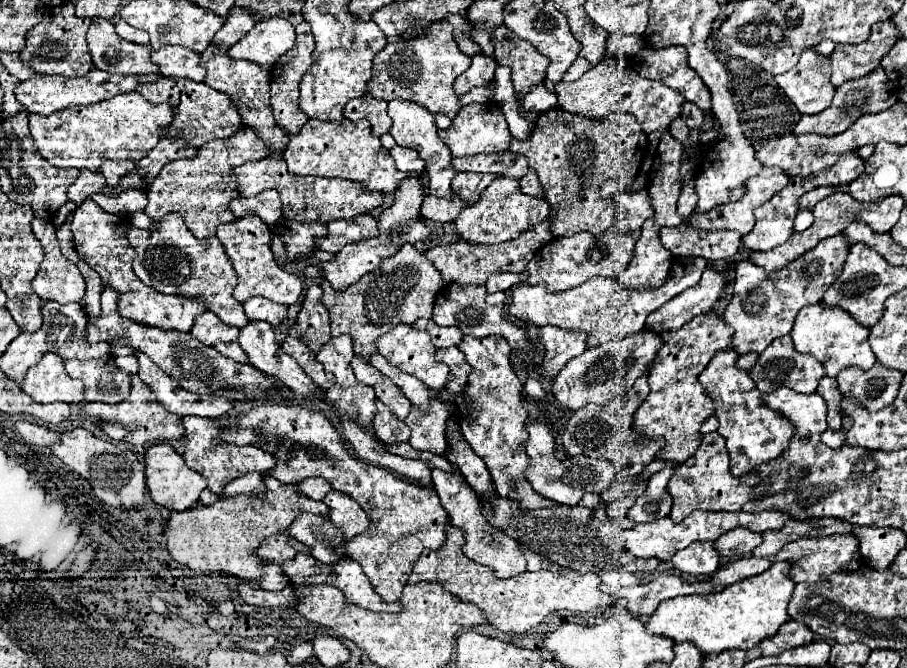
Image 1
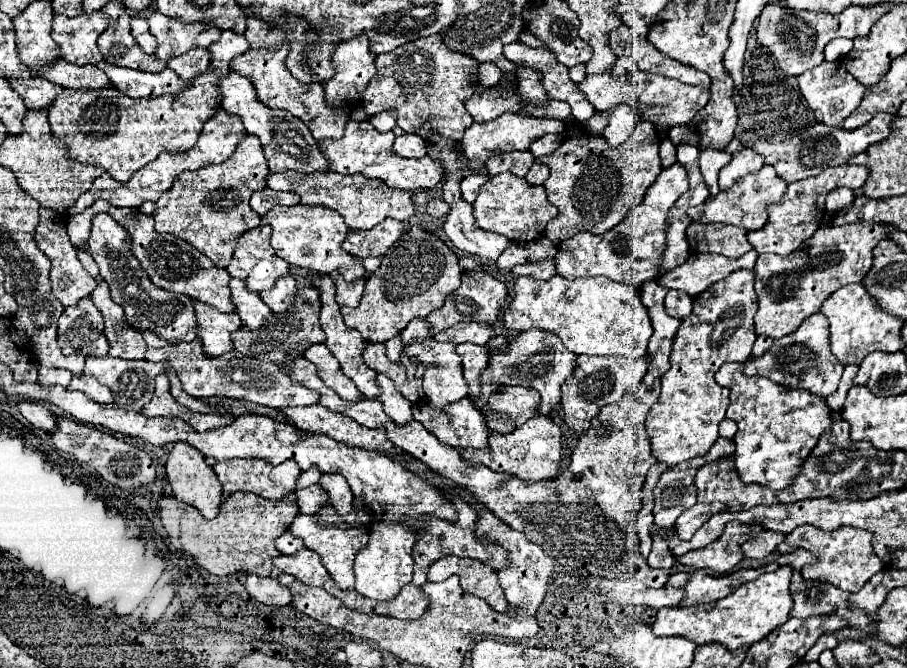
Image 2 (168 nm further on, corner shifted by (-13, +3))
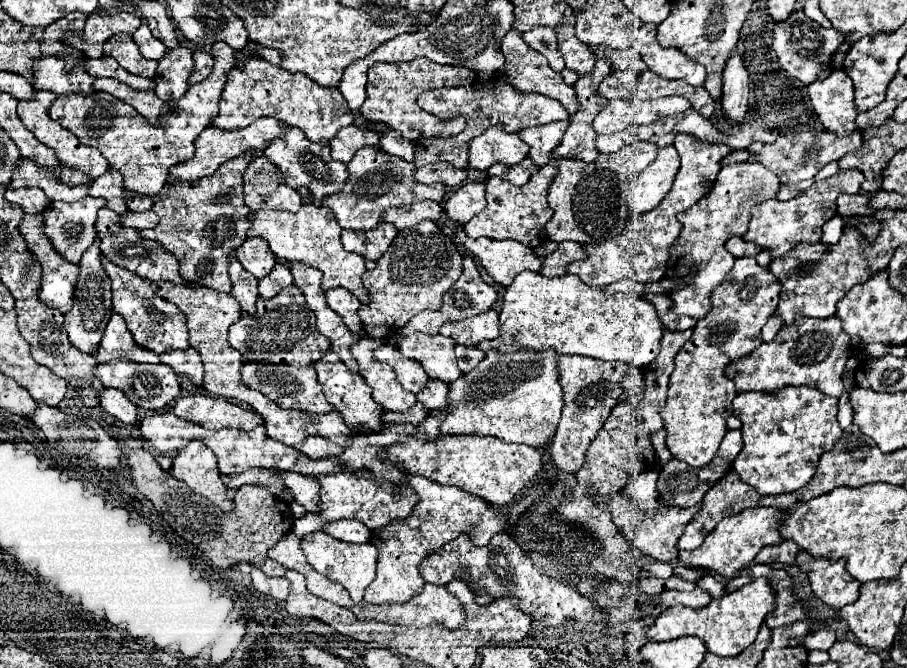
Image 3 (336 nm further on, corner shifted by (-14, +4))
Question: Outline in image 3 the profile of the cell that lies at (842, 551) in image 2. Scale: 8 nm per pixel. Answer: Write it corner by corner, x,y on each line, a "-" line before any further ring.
797,552
797,566
807,574
811,588
831,608
841,608
859,598
859,582
845,570
843,560
815,558
809,552

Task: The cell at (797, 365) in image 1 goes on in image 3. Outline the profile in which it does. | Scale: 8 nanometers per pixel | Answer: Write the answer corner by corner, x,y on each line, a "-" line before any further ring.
799,318
791,326
783,326
771,342
763,342
749,356
731,362
725,374
735,382
737,392
759,390
775,392
785,386
809,386
827,396
843,394
843,370
849,360
849,336
841,330
841,322
831,318

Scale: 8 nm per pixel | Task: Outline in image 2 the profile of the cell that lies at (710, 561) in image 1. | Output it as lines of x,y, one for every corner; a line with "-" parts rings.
730,521
716,541
712,541
704,549
684,553
678,561
694,569
712,569
720,575
726,575
744,559
742,543
746,543
748,539
748,525
740,521

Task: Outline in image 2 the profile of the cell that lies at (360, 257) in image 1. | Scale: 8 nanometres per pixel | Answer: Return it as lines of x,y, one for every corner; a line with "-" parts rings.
330,273
330,279
334,281
334,287
336,287
336,303
348,305
348,307
358,307
366,281
362,279
362,281
348,283
348,281
342,281
340,273

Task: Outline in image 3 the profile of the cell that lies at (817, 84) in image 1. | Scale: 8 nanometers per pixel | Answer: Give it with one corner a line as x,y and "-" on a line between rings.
831,70
827,78
807,86
807,92
825,130
837,132
837,136
857,130
855,116
859,110
855,108
855,90
843,70

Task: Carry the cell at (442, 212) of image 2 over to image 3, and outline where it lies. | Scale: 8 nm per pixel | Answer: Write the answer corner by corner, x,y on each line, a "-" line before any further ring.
423,200
423,202
407,206
407,208
389,208
389,210
385,210
383,220
395,224
397,230
405,230
405,228
417,226
421,220
427,220
427,218
437,222
441,218
441,214
443,214
443,208
439,202

